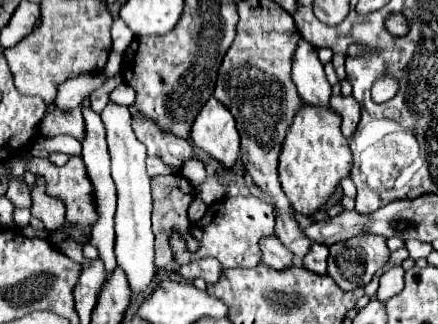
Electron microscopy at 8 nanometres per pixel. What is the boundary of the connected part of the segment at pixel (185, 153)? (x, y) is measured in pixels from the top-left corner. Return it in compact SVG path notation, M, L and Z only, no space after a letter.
M140 115L132 119L132 127L134 127L136 137L146 145L148 155L160 157L164 165L168 165L170 169L178 173L182 171L188 159L198 159L194 153L194 145L190 141L172 137L170 133L160 133L160 129L152 125L152 121L144 121Z

